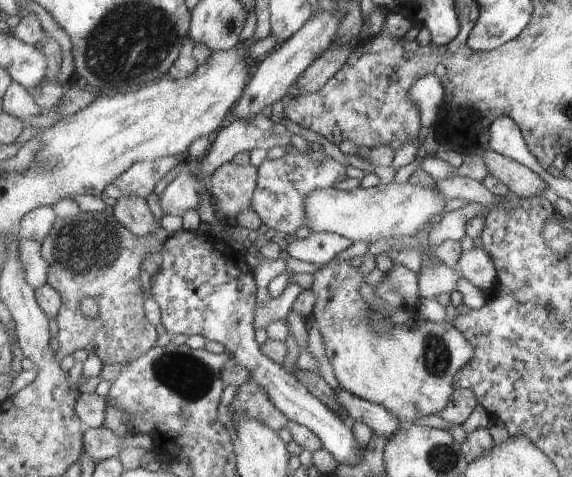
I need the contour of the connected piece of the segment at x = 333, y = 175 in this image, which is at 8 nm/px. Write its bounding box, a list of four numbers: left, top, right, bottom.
[254,153,347,239]

